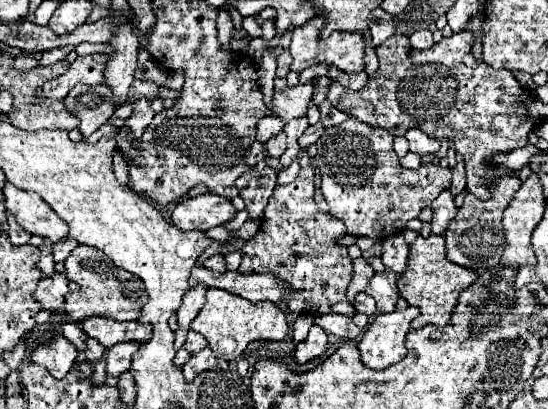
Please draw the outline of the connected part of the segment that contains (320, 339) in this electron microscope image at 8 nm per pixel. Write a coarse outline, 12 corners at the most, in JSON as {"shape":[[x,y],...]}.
{"shape":[[319,325],[295,345],[297,363],[325,353],[325,331]]}

